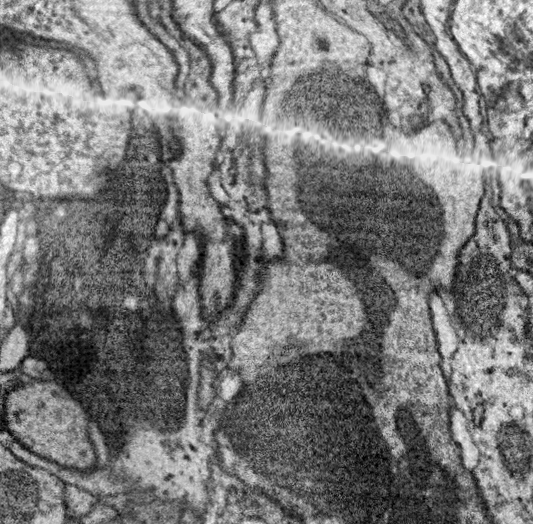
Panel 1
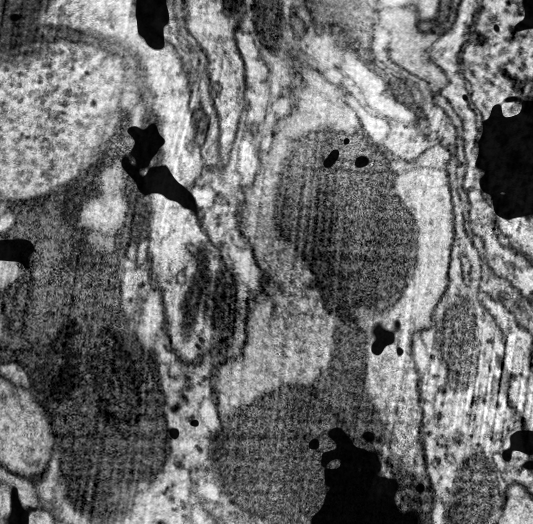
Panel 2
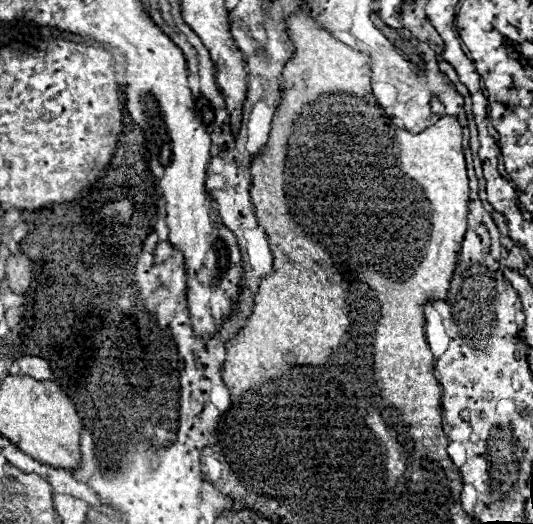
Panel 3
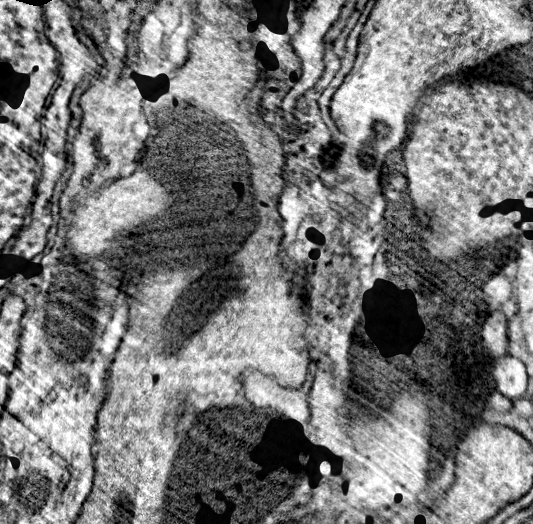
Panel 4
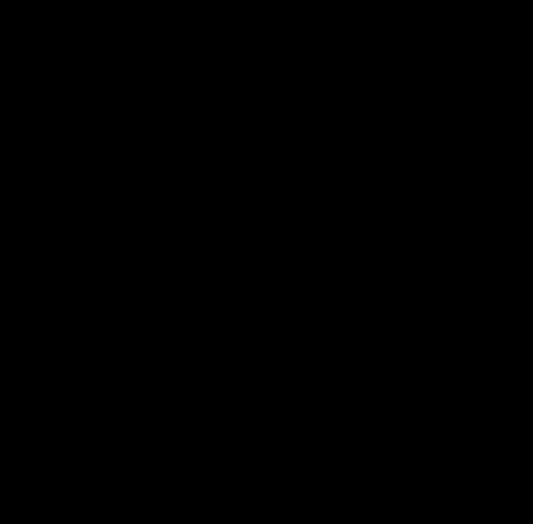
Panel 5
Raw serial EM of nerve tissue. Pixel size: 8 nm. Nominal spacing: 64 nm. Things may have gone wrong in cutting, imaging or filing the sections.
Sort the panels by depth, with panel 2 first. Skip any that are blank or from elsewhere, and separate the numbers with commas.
2, 3, 1, 4

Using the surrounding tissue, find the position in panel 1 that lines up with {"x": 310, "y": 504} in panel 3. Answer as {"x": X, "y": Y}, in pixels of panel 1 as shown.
{"x": 323, "y": 500}

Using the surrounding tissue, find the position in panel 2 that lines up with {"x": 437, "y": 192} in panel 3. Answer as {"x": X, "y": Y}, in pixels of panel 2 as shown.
{"x": 420, "y": 215}

